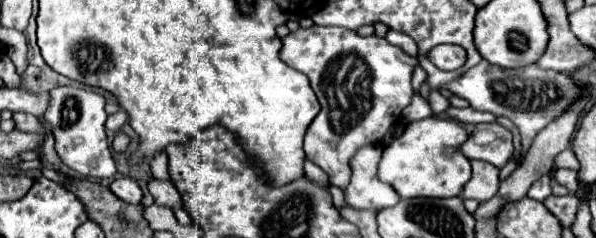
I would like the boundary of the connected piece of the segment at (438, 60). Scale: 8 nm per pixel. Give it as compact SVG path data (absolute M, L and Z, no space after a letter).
M444 44L444 46L436 46L432 52L428 52L428 58L432 58L436 68L440 68L440 70L456 70L466 62L466 52L460 46Z

